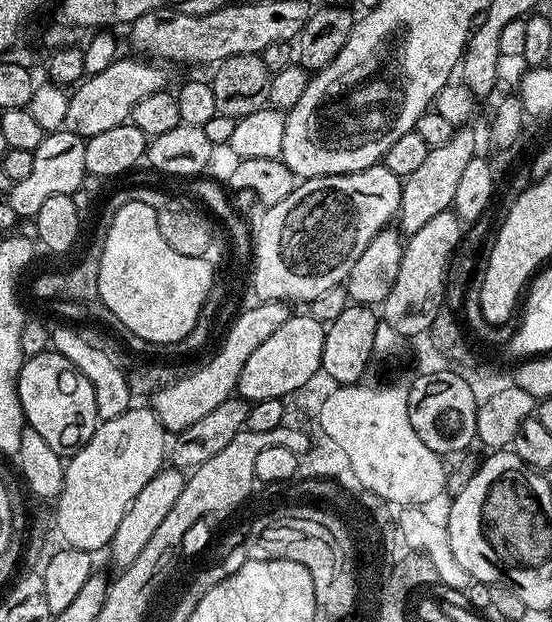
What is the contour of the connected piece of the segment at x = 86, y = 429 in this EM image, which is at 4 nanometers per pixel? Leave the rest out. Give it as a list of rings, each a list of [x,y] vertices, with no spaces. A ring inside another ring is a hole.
[[[47,350],[27,359],[19,370],[17,387],[25,423],[35,428],[40,438],[55,450],[77,450],[87,444],[98,429],[96,398],[88,378],[84,378],[78,369],[71,368],[57,350]]]

